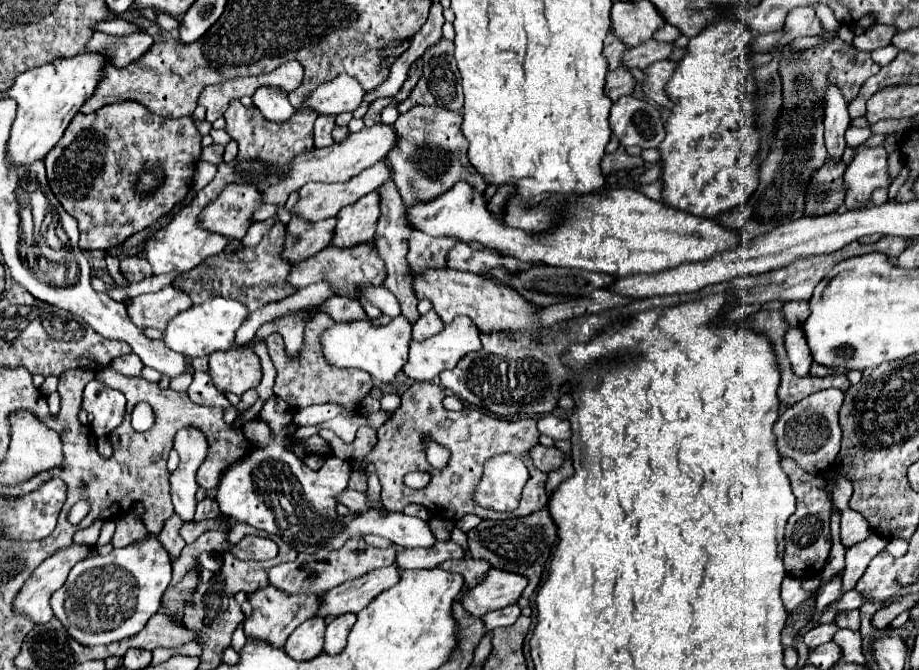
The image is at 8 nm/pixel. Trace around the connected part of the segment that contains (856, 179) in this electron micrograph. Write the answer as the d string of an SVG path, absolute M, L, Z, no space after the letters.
M883 145L855 147L855 155L843 175L847 209L867 207L875 189L891 185L887 159L889 153Z

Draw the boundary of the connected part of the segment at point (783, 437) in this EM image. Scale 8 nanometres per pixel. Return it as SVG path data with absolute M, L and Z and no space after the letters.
M823 389L785 409L785 413L779 415L777 423L773 425L779 455L795 459L801 469L813 475L823 475L831 471L841 443L841 429L837 417L841 403L843 393L839 389Z

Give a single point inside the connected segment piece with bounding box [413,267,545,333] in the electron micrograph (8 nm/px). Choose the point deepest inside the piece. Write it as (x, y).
(494, 307)

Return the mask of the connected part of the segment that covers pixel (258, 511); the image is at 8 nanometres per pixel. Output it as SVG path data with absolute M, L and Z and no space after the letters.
M276 396L265 403L259 416L271 427L273 441L269 445L255 447L249 457L229 467L217 491L221 513L229 515L235 521L279 535L297 553L313 553L321 547L337 549L343 547L351 537L365 535L381 535L401 547L431 547L435 543L429 525L419 517L389 511L339 515L335 497L347 487L351 465L331 455L325 459L319 471L309 469L297 455L285 449L285 439L289 437L285 427L293 417L289 405Z

